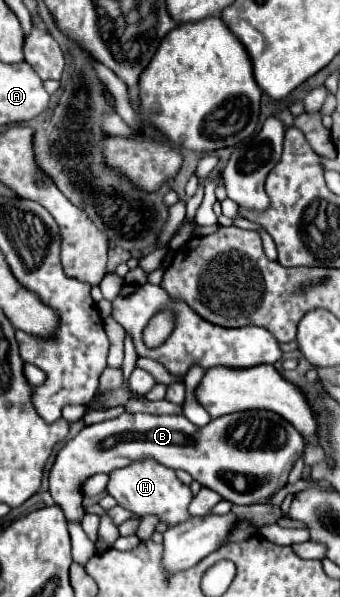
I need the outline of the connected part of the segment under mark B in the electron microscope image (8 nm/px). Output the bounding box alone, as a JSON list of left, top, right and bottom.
[50,410,304,520]

